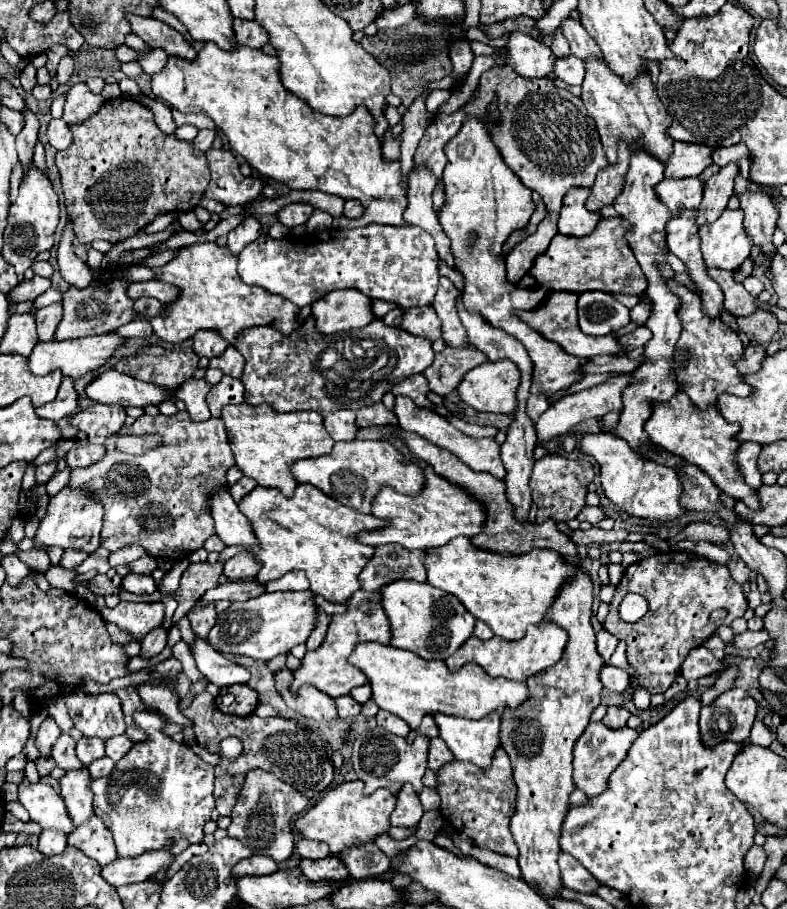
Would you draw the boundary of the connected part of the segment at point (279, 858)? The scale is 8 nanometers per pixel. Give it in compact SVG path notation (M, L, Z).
M264 770L248 772L240 800L230 816L232 824L228 826L228 834L230 838L244 842L246 846L252 846L256 854L264 854L274 858L276 862L284 862L294 850L292 824L296 816L308 808L308 804L308 798L304 798L298 790L292 790L292 786L280 782L278 778L272 778L272 774L264 774Z

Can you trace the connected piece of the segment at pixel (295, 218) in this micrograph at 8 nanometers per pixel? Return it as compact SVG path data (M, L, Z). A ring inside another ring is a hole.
M296 202L296 204L288 204L288 206L284 206L284 208L278 212L278 220L280 220L284 226L294 228L294 226L306 224L312 212L314 212L314 206Z

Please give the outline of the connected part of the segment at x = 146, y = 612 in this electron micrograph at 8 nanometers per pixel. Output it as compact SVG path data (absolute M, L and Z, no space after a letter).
M120 602L116 608L100 610L102 618L118 624L122 630L128 630L134 640L142 640L148 630L156 628L164 620L164 604L162 602Z

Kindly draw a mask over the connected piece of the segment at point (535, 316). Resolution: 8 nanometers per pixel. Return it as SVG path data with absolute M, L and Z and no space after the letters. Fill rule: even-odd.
M552 292L540 308L536 308L532 312L520 312L520 318L524 322L528 322L532 328L536 328L540 334L544 334L546 338L558 342L572 356L592 358L592 356L604 356L604 354L610 354L610 356L620 354L624 348L618 343L618 336L615 334L605 336L586 336L586 334L580 334L580 328L576 326L576 314L578 314L576 300L578 300L578 294Z

